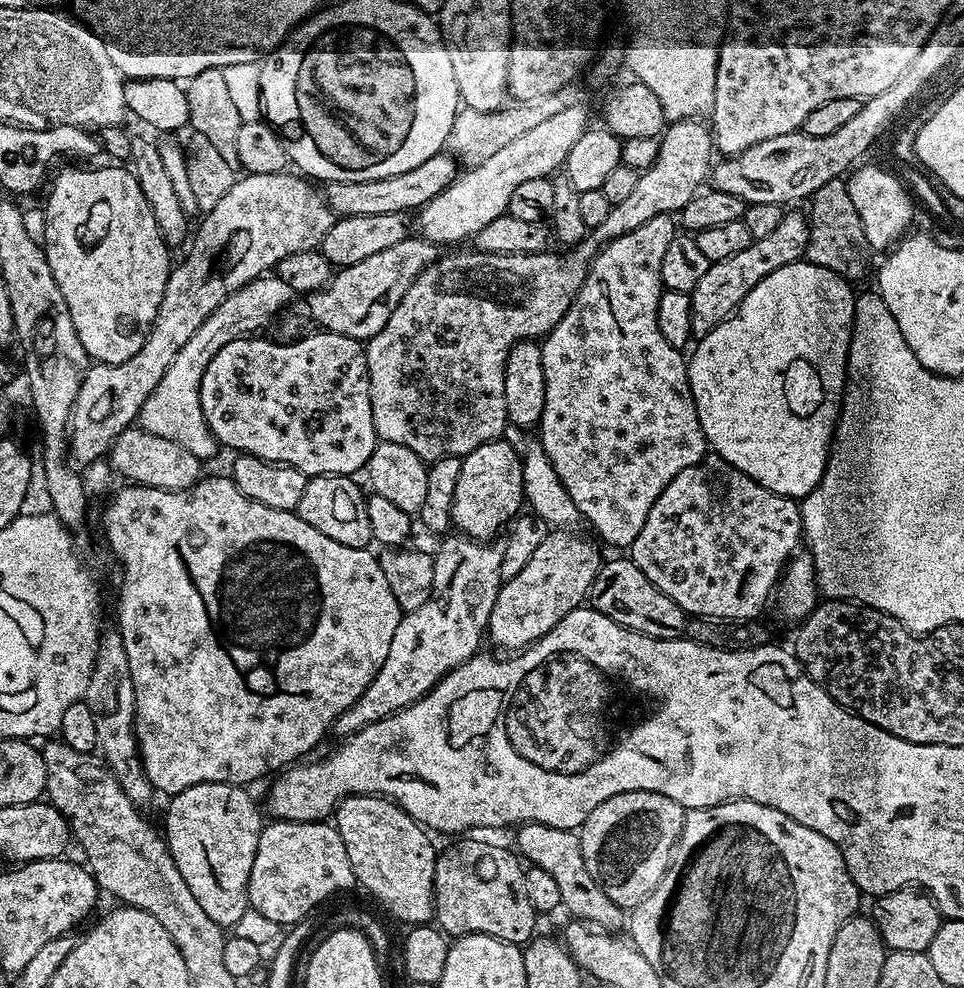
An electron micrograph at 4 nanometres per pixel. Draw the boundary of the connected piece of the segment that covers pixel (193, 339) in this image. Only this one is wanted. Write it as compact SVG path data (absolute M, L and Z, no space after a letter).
M275 274L259 276L246 282L246 286L234 290L234 294L224 299L208 315L206 322L202 322L202 326L198 326L194 334L190 334L186 346L178 350L174 362L170 362L170 370L162 374L162 382L158 382L158 386L154 386L154 394L146 398L138 417L139 427L146 429L150 434L158 434L158 438L170 438L170 442L178 442L178 446L190 450L190 454L194 454L201 462L208 462L208 459L218 451L216 435L212 433L202 414L200 401L202 374L206 374L210 358L214 358L214 354L218 354L222 346L259 333L256 331L266 327L273 319L272 324L285 311L283 308L292 299L293 290Z

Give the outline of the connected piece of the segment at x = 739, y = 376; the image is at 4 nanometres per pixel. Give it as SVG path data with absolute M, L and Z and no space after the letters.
M797 262L790 266L782 266L782 270L774 270L736 308L736 313L728 316L710 334L699 337L695 345L696 353L688 360L688 381L694 394L694 402L698 410L698 418L702 422L704 436L708 447L715 455L722 457L730 466L742 470L750 478L754 478L766 490L774 490L774 494L782 494L793 498L809 496L818 486L828 464L828 454L832 447L832 438L836 431L836 422L840 419L840 406L844 395L846 373L848 370L848 347L852 341L852 306L854 303L853 285L837 272L826 270L817 264Z

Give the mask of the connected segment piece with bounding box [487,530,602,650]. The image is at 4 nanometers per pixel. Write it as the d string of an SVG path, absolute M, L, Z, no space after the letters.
M568 530L549 531L546 542L534 550L534 558L530 558L514 578L501 583L487 631L490 640L498 647L512 648L508 650L527 648L554 630L566 614L587 601L588 591L602 563L601 545L595 539L579 540L572 534Z

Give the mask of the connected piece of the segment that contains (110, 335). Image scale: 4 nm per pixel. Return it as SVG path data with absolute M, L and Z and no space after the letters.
M80 166L84 168L64 168L52 180L52 189L48 192L48 204L43 205L44 231L43 245L46 258L50 262L50 270L54 270L54 282L58 282L58 290L62 290L62 298L66 298L66 306L70 310L70 319L74 321L74 330L78 330L78 339L82 346L86 346L86 354L98 364L121 364L126 358L134 358L138 350L142 350L142 342L146 342L146 334L150 334L154 314L158 314L158 306L162 302L162 294L166 290L170 263L168 253L170 248L165 244L158 225L151 213L151 206L143 196L139 184L124 166L112 166L116 168L88 168L92 166Z

